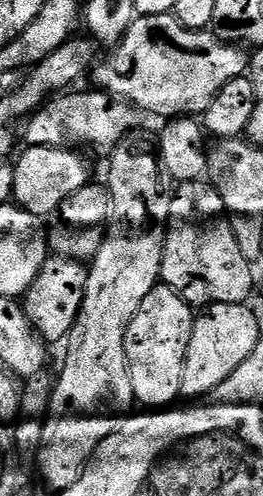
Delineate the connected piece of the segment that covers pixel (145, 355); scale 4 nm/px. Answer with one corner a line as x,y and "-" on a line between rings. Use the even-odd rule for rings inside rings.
159,284
152,288
152,292
148,292
148,296
144,296
144,304
140,304
140,312
132,316
132,324
128,324
128,336
124,340
132,392
139,407
170,408
179,401
180,376
184,373
184,356
188,356
188,340
192,340
195,317
195,311
191,306
170,286

